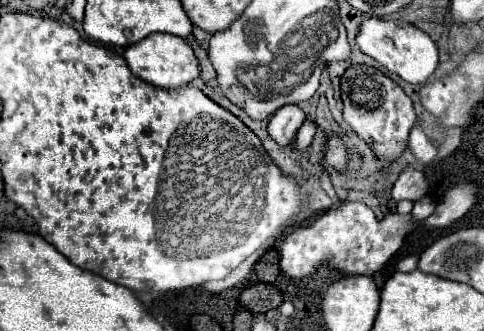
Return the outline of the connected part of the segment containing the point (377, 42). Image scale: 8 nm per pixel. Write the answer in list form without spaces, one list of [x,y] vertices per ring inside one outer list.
[[[384,18],[364,20],[360,26],[360,34],[356,36],[356,44],[364,54],[372,56],[378,64],[382,64],[390,74],[400,76],[410,84],[426,82],[438,66],[438,48],[430,40],[430,36],[402,20],[384,20]]]

